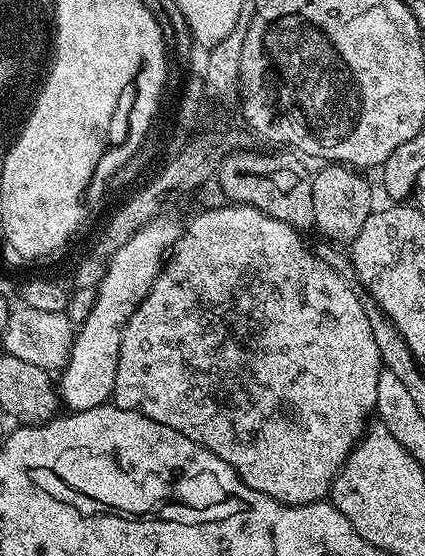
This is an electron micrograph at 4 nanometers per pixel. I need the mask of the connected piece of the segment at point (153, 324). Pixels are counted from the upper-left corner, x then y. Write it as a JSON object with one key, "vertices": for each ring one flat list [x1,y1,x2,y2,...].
{"vertices":[[244,203,223,206,227,207,211,207,185,223,179,240,172,245,159,276,153,281,153,289,149,289,141,305,129,317,121,337,121,353,117,357,113,403,121,409,139,411,153,421,161,421,161,425,169,425,169,429,177,429,177,433,209,449,232,467,249,489,257,489,257,493,265,493,279,503,294,507,317,503,330,496,340,467,369,426,377,401,377,381,385,369,381,353,377,341,373,341,369,317,365,317,365,309,361,309,359,291,315,256,314,250,303,244,299,236,302,234,296,228]]}

